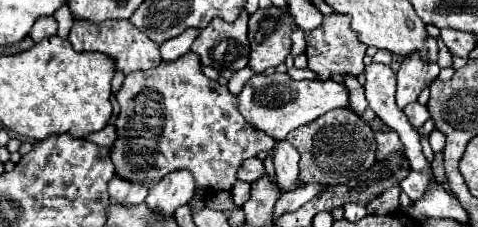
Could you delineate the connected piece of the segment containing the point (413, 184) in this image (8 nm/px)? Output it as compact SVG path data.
M411 172L403 182L401 182L401 190L411 198L417 200L423 196L423 192L427 190L427 184L433 180L433 174L421 174L421 172Z

